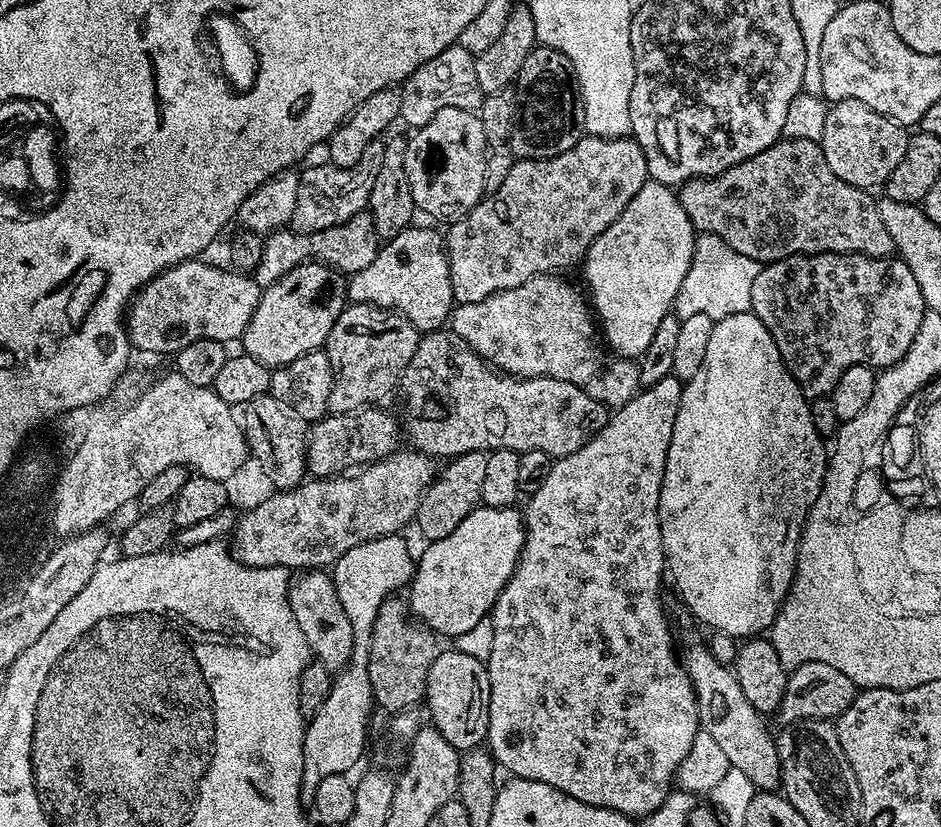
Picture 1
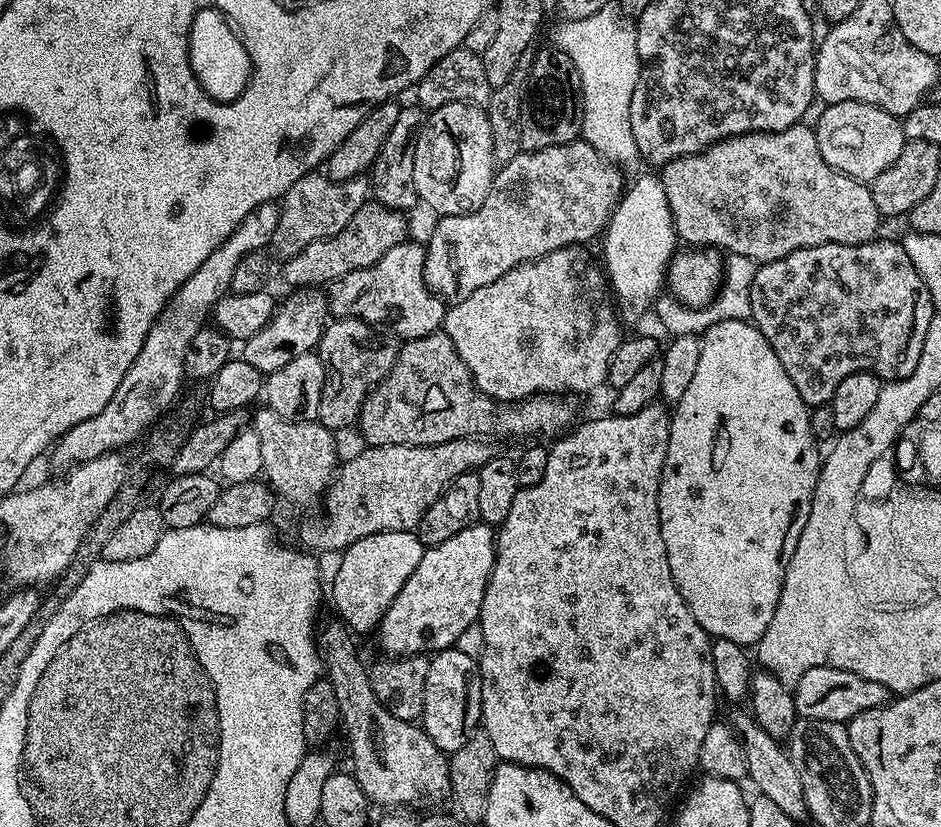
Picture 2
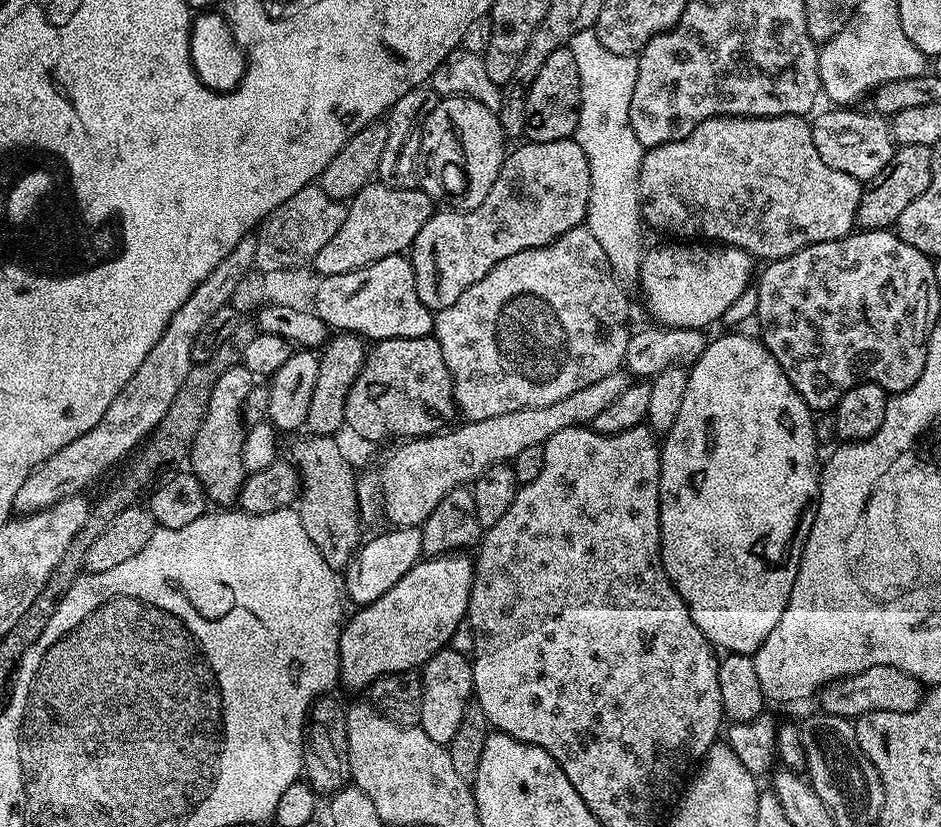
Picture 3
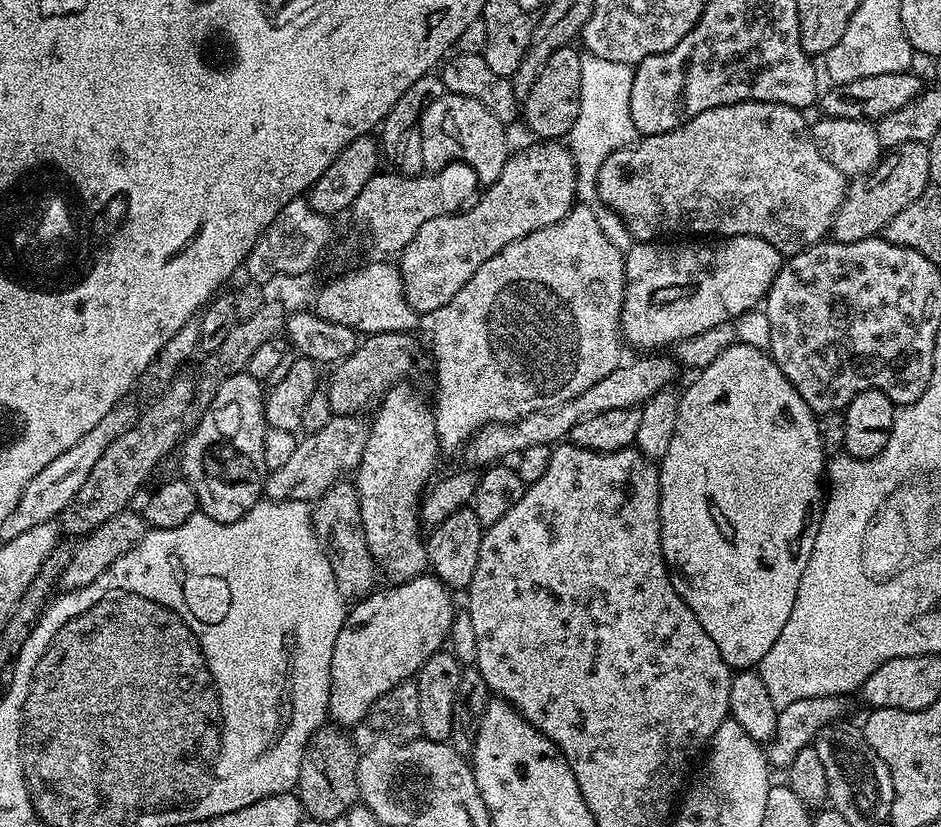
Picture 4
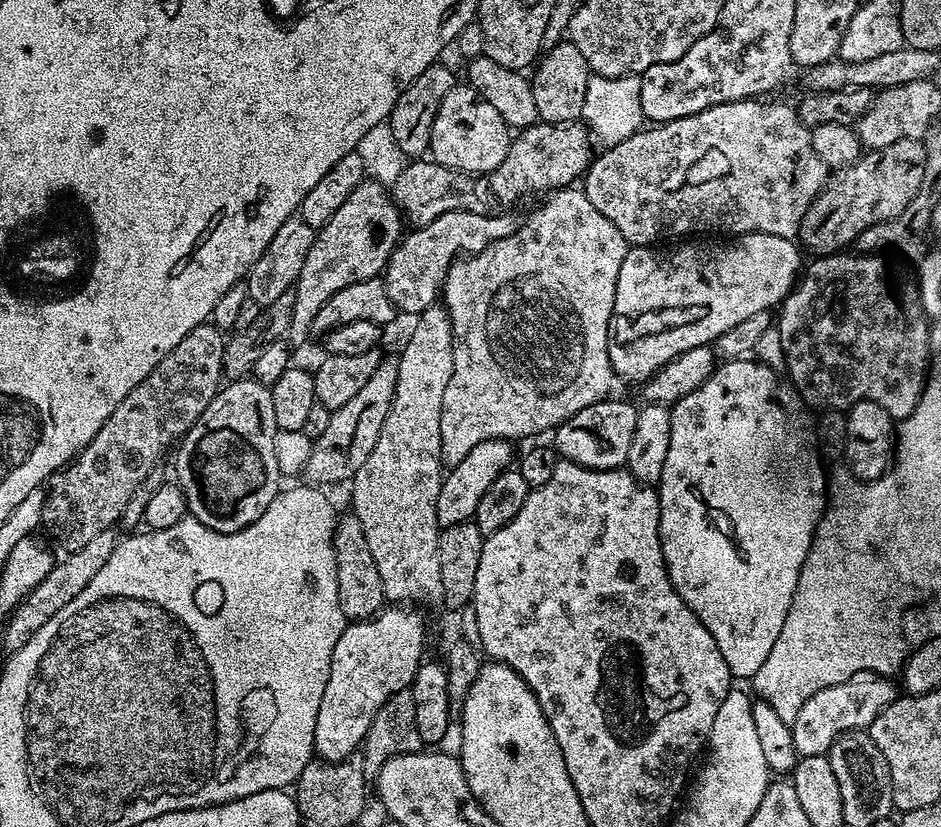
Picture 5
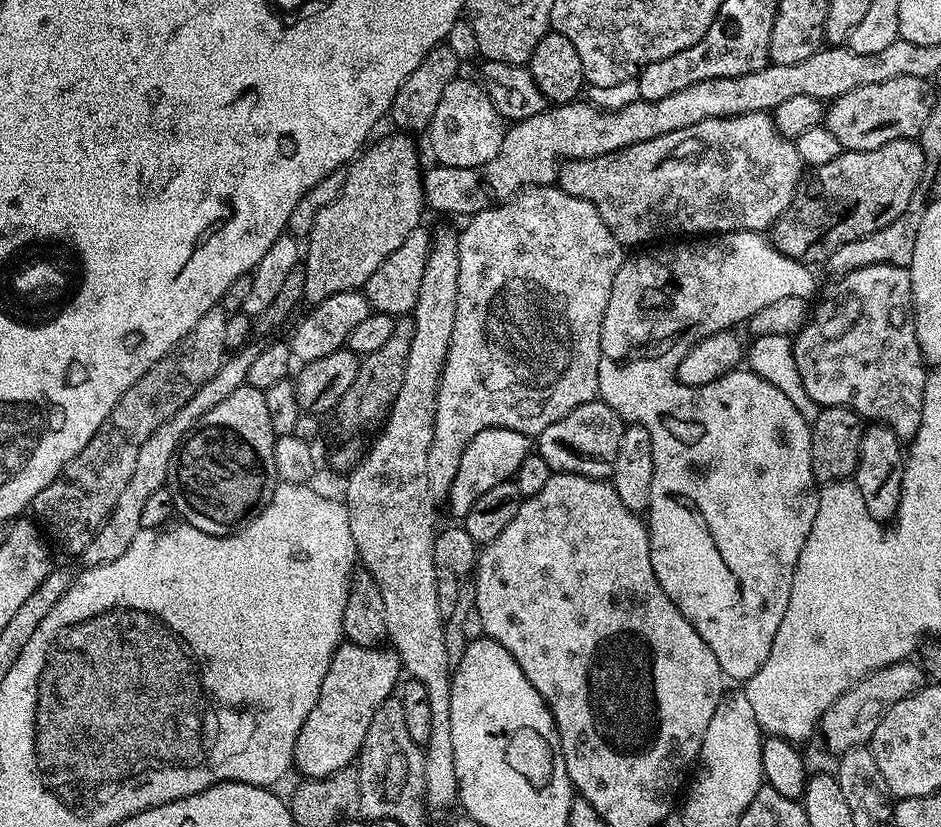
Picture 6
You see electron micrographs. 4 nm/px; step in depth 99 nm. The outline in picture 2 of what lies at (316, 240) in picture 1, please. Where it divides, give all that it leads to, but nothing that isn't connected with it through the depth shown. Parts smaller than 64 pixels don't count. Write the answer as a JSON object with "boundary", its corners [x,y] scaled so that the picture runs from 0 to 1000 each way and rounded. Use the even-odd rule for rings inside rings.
{"boundary":[[[399,244],[385,248],[380,259],[359,278],[351,288],[342,288],[338,293],[329,293],[325,302],[317,302],[317,307],[305,311],[302,319],[302,339],[306,346],[349,346],[353,340],[368,331],[376,331],[376,326],[397,322],[410,302],[419,302],[419,297],[430,294],[435,289],[434,271],[430,258],[420,256]]]}

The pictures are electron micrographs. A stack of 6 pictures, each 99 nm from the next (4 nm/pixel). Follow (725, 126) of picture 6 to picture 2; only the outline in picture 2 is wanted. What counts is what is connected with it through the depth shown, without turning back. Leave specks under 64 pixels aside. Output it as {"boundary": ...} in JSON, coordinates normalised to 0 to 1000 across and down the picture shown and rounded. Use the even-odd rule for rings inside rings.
{"boundary":[[[851,148],[830,160],[777,164],[749,184],[705,200],[700,215],[708,230],[708,244],[712,244],[719,287],[731,297],[756,297],[804,317],[835,312],[835,307],[861,297],[919,295],[932,289],[937,262],[929,249],[926,226],[917,218],[886,207],[874,191],[874,181],[869,181],[866,158],[857,151]]]}

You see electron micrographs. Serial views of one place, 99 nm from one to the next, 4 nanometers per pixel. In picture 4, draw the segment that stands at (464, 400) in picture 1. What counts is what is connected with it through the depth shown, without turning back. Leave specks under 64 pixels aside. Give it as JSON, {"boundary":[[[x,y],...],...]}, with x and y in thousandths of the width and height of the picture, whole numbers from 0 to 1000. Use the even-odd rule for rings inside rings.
{"boundary":[[[407,401],[396,406],[388,405],[383,420],[362,435],[352,446],[353,456],[348,456],[346,473],[354,499],[359,503],[377,503],[386,499],[390,489],[399,490],[408,482],[414,470],[435,458],[442,440],[441,405],[433,401]]]}

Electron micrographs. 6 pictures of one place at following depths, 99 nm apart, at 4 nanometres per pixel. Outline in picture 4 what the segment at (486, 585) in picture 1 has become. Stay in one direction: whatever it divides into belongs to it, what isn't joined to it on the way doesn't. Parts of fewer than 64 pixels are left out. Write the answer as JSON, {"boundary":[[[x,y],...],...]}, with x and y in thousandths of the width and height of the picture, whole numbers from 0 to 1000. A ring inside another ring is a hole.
{"boundary":[[[462,694],[441,696],[438,701],[418,705],[418,711],[405,710],[369,736],[363,762],[355,776],[355,796],[351,796],[351,834],[353,849],[351,866],[358,877],[388,874],[397,849],[406,837],[418,834],[429,823],[437,823],[457,791],[473,782],[486,732],[480,732],[481,717]]]}

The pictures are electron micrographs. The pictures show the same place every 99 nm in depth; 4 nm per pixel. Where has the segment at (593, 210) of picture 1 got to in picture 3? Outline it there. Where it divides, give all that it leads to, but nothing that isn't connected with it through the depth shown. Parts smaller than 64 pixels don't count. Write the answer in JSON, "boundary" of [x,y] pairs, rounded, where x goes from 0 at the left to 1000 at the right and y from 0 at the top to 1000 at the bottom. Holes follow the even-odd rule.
{"boundary":[[[610,167],[590,169],[589,172],[557,172],[554,179],[548,179],[545,184],[543,180],[537,187],[536,200],[531,202],[531,213],[525,220],[525,225],[521,225],[521,235],[516,235],[512,249],[496,254],[484,254],[485,256],[460,255],[459,262],[453,268],[453,273],[448,273],[448,278],[444,278],[436,301],[436,313],[440,322],[440,346],[444,346],[444,360],[448,360],[448,365],[454,372],[459,374],[460,378],[482,370],[482,365],[487,365],[487,360],[491,360],[491,356],[495,356],[495,351],[499,351],[499,346],[504,346],[504,341],[516,336],[516,331],[521,331],[521,326],[525,326],[525,322],[529,317],[533,317],[533,312],[542,312],[542,307],[550,307],[560,300],[575,300],[584,293],[589,293],[597,283],[601,283],[601,278],[617,274],[625,260],[626,244],[627,196],[623,191],[623,186],[618,186],[618,177],[614,177],[614,172]]]}

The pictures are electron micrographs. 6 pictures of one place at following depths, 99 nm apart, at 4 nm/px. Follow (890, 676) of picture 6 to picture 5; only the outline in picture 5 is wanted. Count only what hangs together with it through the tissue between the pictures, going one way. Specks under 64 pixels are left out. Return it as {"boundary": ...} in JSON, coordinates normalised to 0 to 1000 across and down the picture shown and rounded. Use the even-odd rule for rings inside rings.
{"boundary":[[[913,813],[908,815],[908,820],[899,820],[899,825],[878,830],[869,834],[869,839],[857,844],[852,859],[848,859],[848,868],[844,868],[840,877],[847,915],[875,914],[895,886],[921,883],[929,868],[953,845],[954,832],[952,837],[944,822],[947,821],[939,815]]]}

